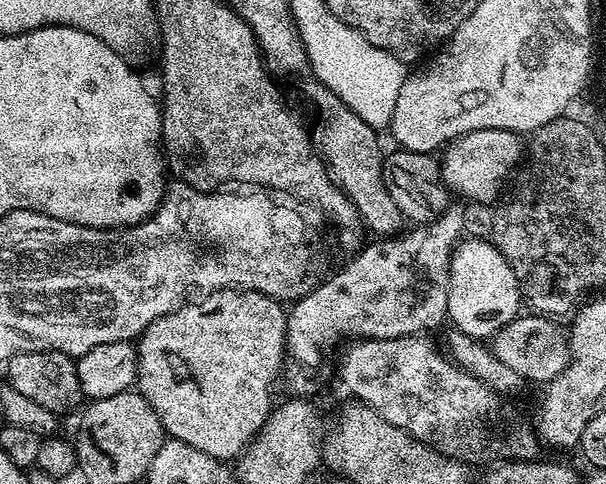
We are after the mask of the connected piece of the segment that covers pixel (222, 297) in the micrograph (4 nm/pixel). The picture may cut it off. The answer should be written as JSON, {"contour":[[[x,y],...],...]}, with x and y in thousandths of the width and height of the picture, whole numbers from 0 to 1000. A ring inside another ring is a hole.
{"contour":[[[358,597],[335,607],[332,622],[312,620],[297,636],[262,655],[241,676],[228,698],[224,713],[224,783],[228,789],[228,810],[236,816],[254,841],[254,849],[262,857],[264,872],[271,878],[271,893],[282,909],[314,915],[314,924],[327,924],[348,944],[358,944],[363,952],[376,957],[394,946],[396,938],[409,926],[431,886],[441,874],[442,860],[449,855],[452,826],[449,829],[449,793],[455,785],[464,785],[465,764],[472,754],[472,723],[475,717],[475,651],[470,632],[442,614],[436,605],[417,605],[414,597]]]}

